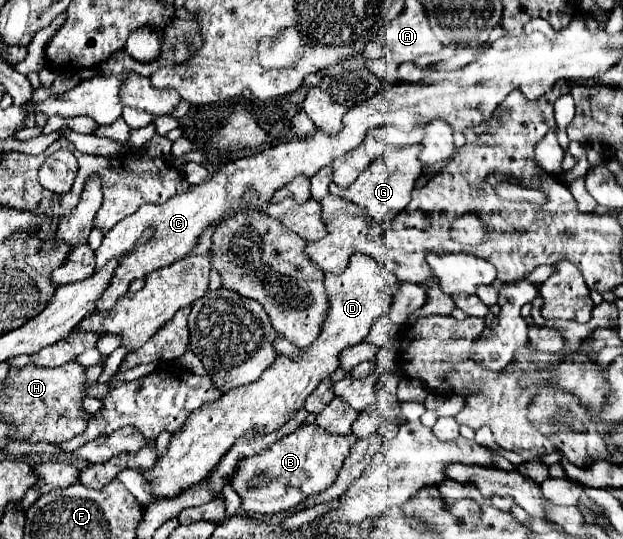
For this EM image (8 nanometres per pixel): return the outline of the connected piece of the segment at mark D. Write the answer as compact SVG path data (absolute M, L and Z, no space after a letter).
M359 253L349 257L349 265L341 275L325 273L329 309L319 337L309 347L299 349L299 355L295 359L287 355L277 355L275 363L259 377L259 381L243 387L233 387L223 393L215 403L209 403L191 413L181 431L171 435L165 455L159 457L151 469L139 471L151 483L153 499L173 499L185 489L201 483L215 469L229 447L241 435L245 435L245 431L255 429L259 431L259 435L267 435L289 421L295 411L303 407L307 395L339 367L339 353L361 343L371 331L373 323L389 311L391 299L397 289L397 279L391 277L391 273L383 265Z

